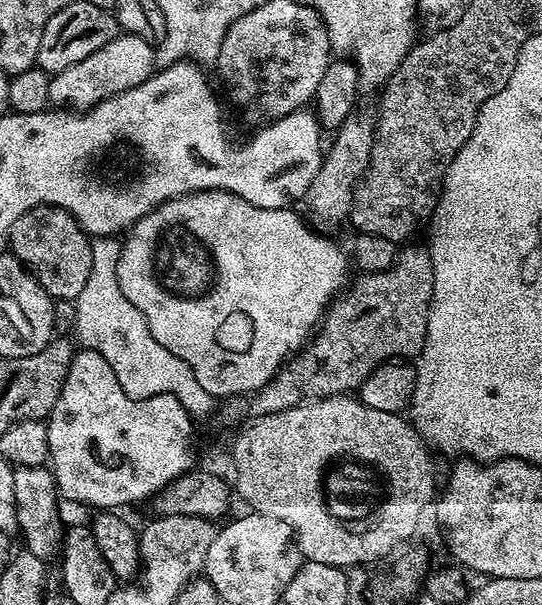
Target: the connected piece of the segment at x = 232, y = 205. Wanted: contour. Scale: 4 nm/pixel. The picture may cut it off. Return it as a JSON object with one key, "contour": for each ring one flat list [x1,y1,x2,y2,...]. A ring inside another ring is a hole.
{"contour":[[197,191,193,195,178,195,175,199,154,207,149,214,137,220,126,232,127,240,124,238,119,248,117,285,121,285,121,293,125,293,125,297,129,297,133,305,137,305,137,309,141,309,149,325,149,333,153,333,153,337,157,337,157,341,165,345,169,353,181,357,181,361,185,361,185,365,193,369,193,377,197,377,201,389,205,389,207,395,243,397,248,393,258,392,259,388,278,375,279,368,287,362,292,353,303,350,313,332,318,328,325,308,344,290,348,282,349,259,344,248,342,251,333,240,326,239,323,235,326,234,316,230,306,218,303,220,295,209,255,207,239,195,228,191]]}

